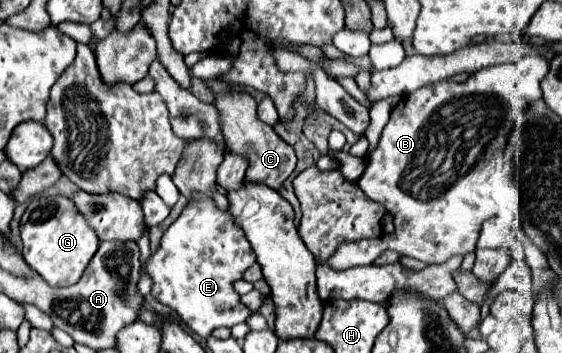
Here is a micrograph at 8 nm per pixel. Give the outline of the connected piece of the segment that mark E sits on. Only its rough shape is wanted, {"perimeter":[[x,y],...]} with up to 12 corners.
{"perimeter":[[192,191],[144,273],[200,337],[250,317],[234,281],[256,263]]}

